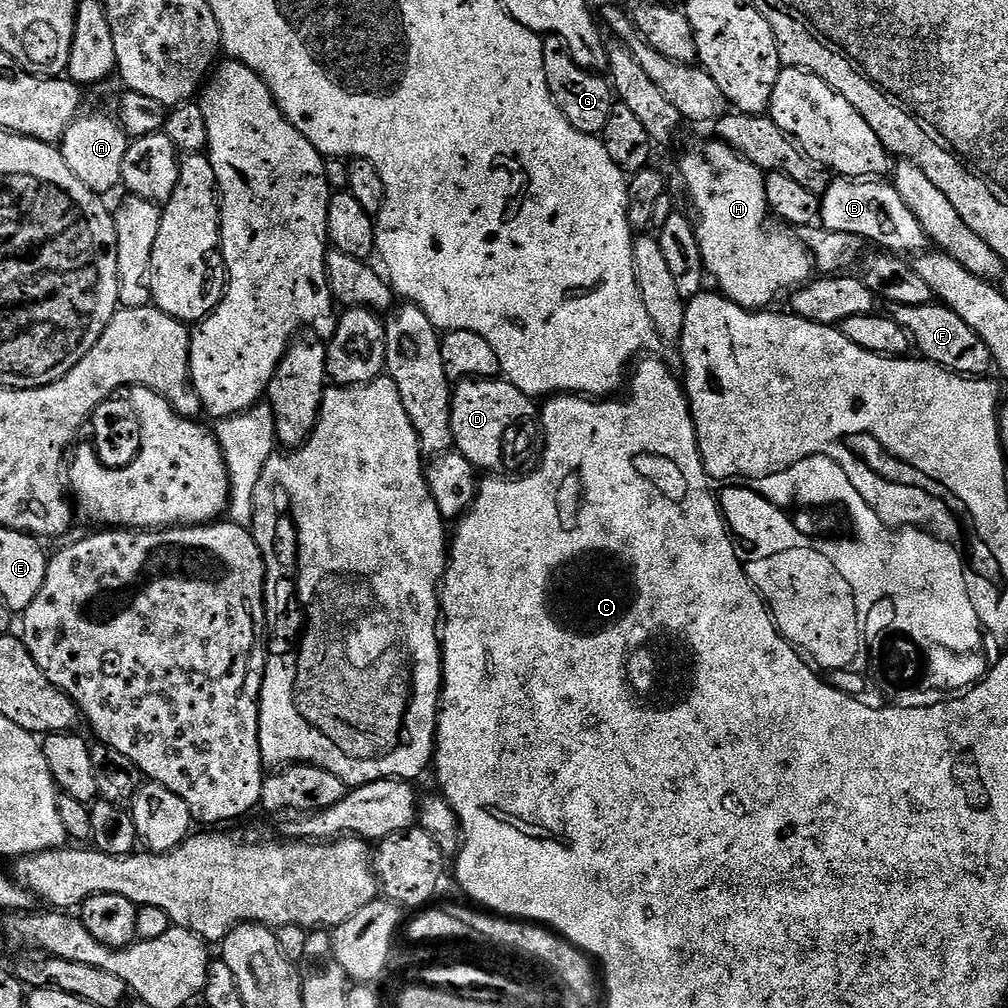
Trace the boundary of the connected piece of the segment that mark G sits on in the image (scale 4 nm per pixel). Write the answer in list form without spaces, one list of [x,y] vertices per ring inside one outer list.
[[[548,36],[544,40],[544,69],[546,82],[552,95],[552,101],[562,110],[562,114],[578,130],[588,136],[603,133],[606,118],[610,118],[610,110],[614,103],[612,85],[603,75],[587,72],[568,52],[568,47],[557,36]]]

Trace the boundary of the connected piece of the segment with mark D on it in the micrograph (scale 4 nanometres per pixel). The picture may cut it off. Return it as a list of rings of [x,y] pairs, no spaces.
[[[503,378],[461,380],[452,389],[452,443],[455,451],[472,463],[473,468],[484,474],[496,474],[503,466],[508,474],[520,474],[531,469],[538,460],[542,429],[538,419],[538,404],[531,396],[518,390]]]

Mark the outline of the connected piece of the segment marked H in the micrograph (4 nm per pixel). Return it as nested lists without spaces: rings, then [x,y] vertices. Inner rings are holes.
[[[719,138],[692,144],[680,160],[680,176],[688,187],[688,196],[696,207],[694,225],[697,244],[704,259],[704,270],[716,279],[715,287],[738,306],[749,310],[764,310],[775,296],[791,293],[814,276],[814,257],[791,227],[781,226],[770,215],[766,198],[766,173],[750,163]]]

